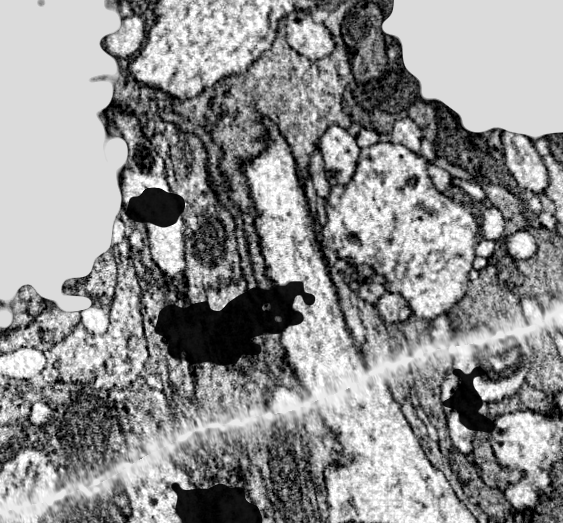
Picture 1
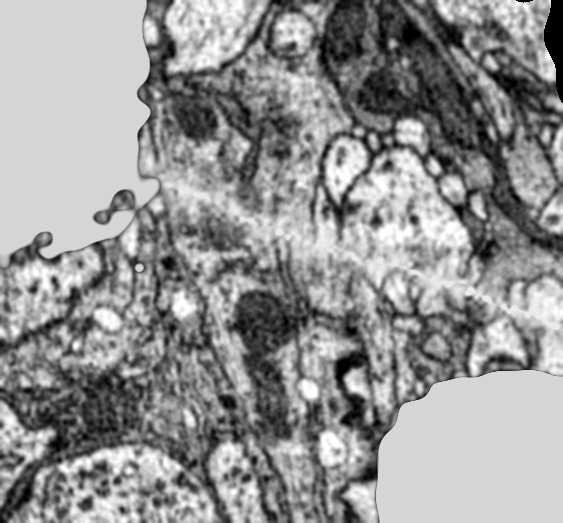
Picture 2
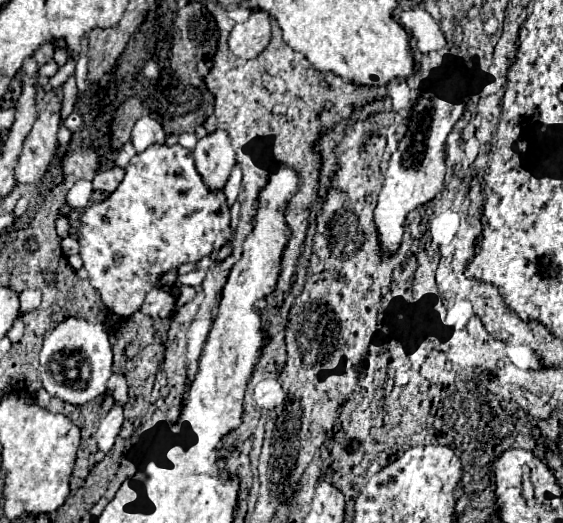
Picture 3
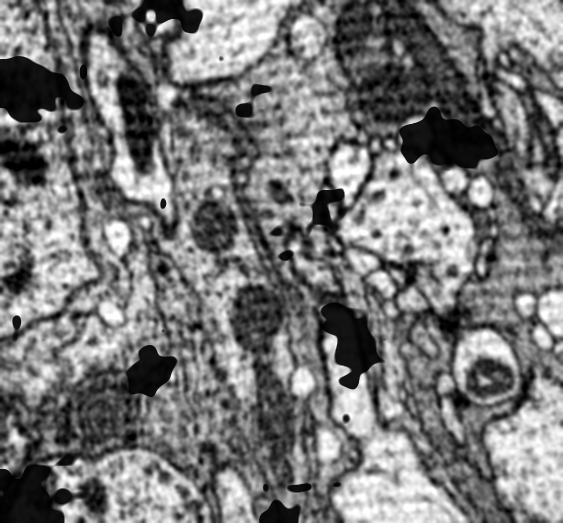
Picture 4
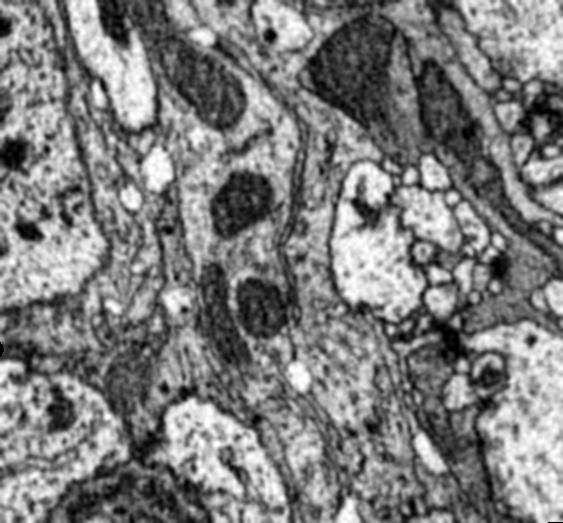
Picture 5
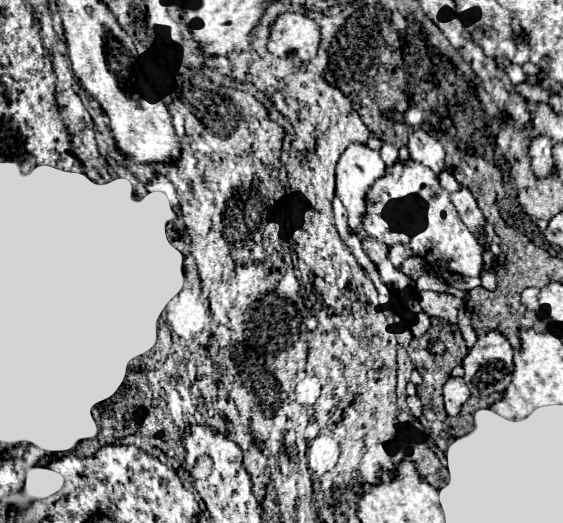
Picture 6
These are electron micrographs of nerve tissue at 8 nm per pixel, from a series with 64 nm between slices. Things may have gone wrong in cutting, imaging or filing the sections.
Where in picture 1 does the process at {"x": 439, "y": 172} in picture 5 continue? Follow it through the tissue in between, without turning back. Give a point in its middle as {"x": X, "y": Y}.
{"x": 405, "y": 132}

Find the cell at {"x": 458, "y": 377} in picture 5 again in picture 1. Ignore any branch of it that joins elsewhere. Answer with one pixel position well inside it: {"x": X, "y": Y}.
{"x": 462, "y": 432}

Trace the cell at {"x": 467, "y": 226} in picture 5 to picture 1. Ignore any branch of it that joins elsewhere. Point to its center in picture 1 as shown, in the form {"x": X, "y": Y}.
{"x": 443, "y": 180}

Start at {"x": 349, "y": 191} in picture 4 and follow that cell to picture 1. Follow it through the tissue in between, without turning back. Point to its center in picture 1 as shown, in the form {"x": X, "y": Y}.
{"x": 340, "y": 150}

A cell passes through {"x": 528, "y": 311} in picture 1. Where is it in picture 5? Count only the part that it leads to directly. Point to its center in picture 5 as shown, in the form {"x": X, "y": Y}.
{"x": 538, "y": 299}

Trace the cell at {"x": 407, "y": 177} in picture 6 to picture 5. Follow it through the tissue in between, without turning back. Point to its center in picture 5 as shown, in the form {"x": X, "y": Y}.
{"x": 432, "y": 220}

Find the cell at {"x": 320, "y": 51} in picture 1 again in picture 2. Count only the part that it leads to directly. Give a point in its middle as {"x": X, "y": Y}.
{"x": 292, "y": 35}

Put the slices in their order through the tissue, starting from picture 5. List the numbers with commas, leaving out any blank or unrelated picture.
5, 6, 2, 4, 3, 1

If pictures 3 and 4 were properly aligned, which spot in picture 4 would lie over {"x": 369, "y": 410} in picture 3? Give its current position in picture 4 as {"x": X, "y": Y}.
{"x": 198, "y": 413}

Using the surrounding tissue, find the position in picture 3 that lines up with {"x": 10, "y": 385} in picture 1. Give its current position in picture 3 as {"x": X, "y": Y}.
{"x": 546, "y": 383}

